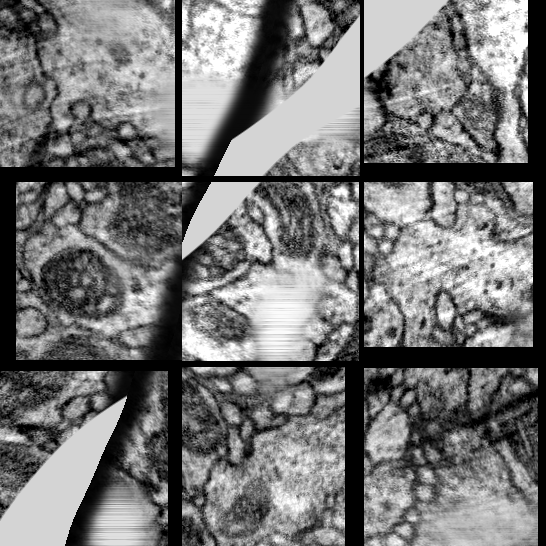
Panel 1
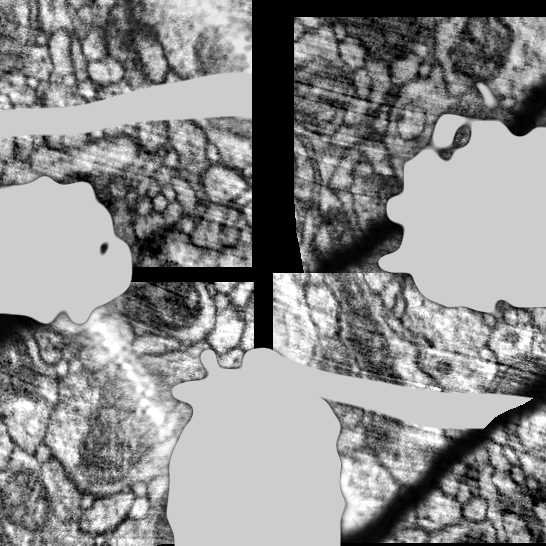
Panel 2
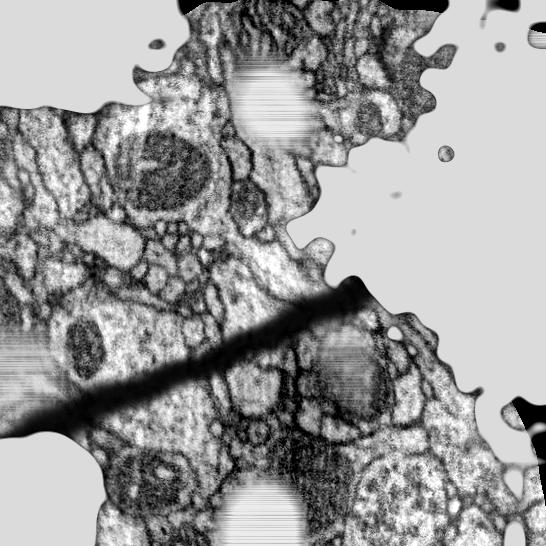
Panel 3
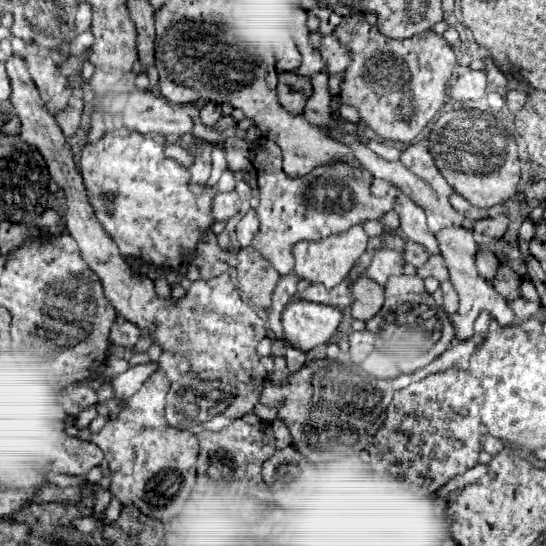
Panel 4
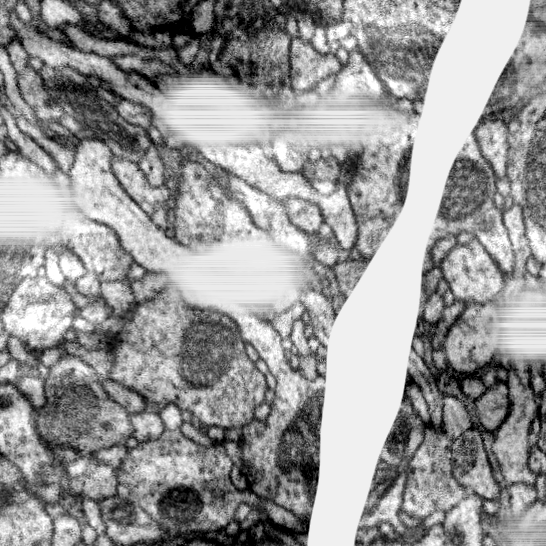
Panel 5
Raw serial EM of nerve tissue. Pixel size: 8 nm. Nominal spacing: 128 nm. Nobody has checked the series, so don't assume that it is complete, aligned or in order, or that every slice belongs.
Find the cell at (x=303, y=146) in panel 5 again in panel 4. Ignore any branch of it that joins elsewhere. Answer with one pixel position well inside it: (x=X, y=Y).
(x=240, y=152)

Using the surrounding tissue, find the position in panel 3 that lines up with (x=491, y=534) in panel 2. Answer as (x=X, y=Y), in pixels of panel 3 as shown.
(x=369, y=346)

